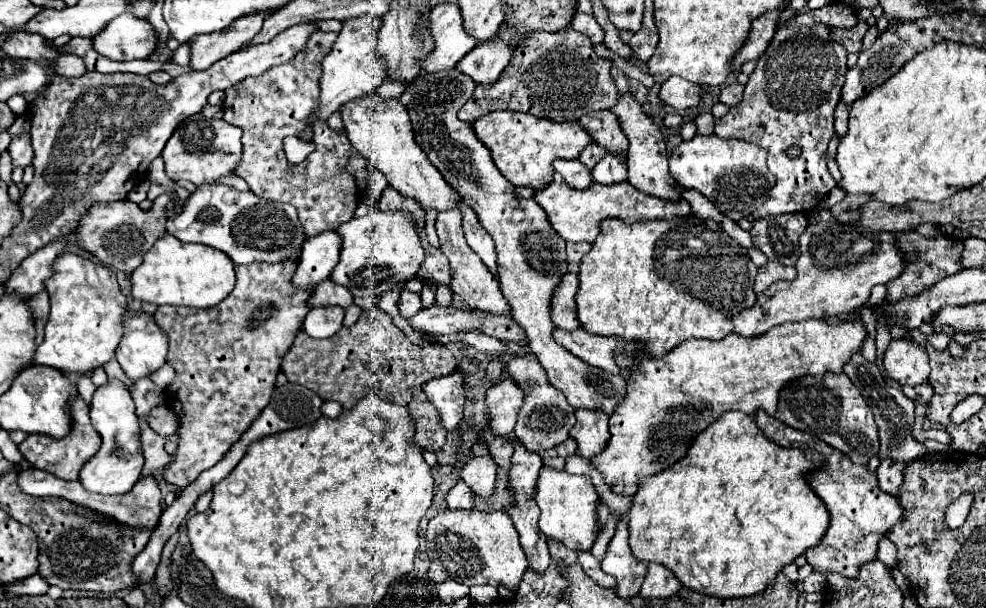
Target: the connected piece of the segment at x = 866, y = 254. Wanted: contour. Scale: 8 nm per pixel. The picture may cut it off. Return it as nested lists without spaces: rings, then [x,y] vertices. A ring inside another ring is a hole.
[[[835,221],[829,223],[813,223],[809,225],[799,241],[801,257],[797,261],[797,279],[775,283],[765,295],[759,295],[757,303],[751,307],[751,311],[741,311],[733,317],[735,333],[743,337],[755,337],[765,331],[769,331],[775,325],[787,323],[787,321],[805,321],[805,319],[823,319],[823,315],[843,315],[845,311],[855,311],[857,307],[865,305],[871,287],[879,283],[887,283],[901,275],[905,267],[905,251],[897,245],[897,235],[889,231],[869,231],[867,227],[859,225],[839,225]]]

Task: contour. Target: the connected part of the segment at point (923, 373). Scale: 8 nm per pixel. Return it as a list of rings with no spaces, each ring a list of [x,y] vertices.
[[[893,339],[885,351],[885,369],[899,385],[917,387],[929,377],[927,351],[909,339]]]

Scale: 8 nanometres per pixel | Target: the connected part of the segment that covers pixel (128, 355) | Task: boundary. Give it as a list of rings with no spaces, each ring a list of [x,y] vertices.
[[[125,311],[123,339],[117,347],[117,361],[131,381],[149,377],[165,363],[167,335],[159,329],[153,315]]]

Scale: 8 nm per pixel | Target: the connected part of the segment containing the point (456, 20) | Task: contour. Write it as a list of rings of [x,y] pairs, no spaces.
[[[439,3],[431,11],[431,31],[437,47],[433,55],[421,63],[429,73],[453,69],[477,45],[477,41],[463,29],[457,3]]]

